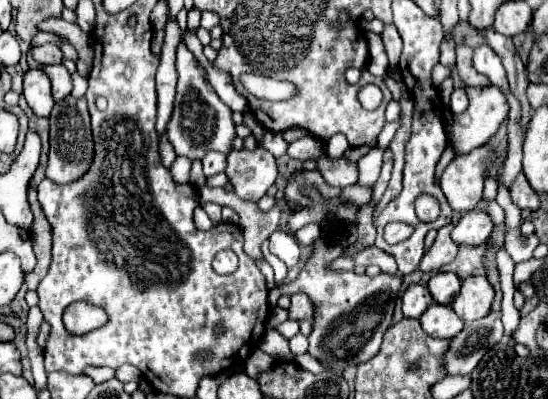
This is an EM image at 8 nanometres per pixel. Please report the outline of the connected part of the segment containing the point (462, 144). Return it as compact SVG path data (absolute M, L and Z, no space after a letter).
M492 84L480 86L464 86L470 106L464 114L456 116L452 124L450 142L458 150L458 154L466 154L468 150L480 148L488 138L492 138L498 126L506 120L508 114L508 98L504 92Z

